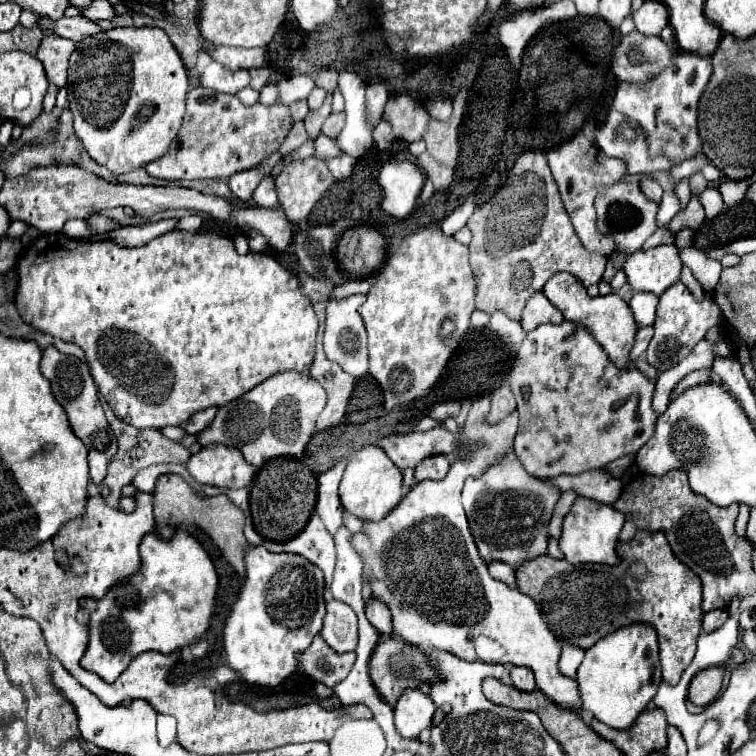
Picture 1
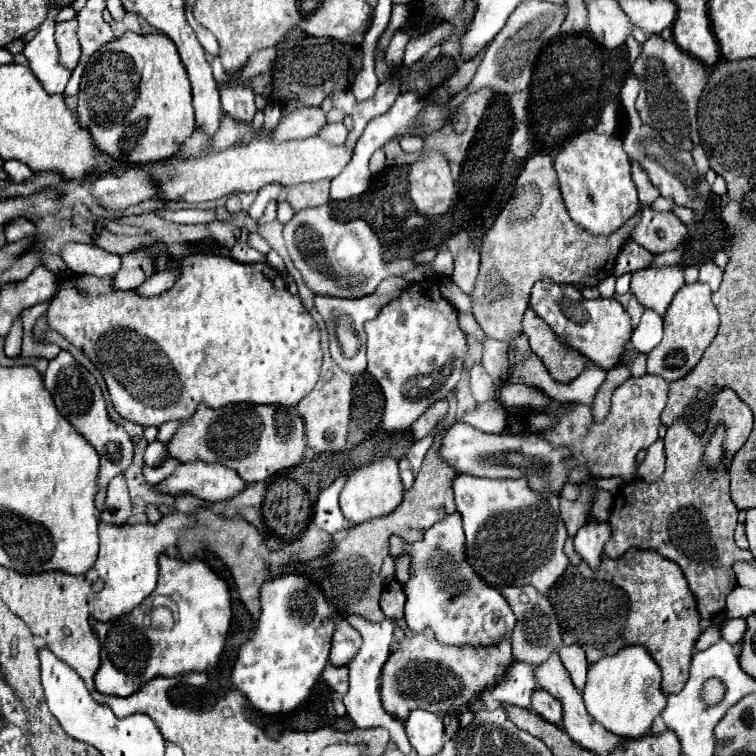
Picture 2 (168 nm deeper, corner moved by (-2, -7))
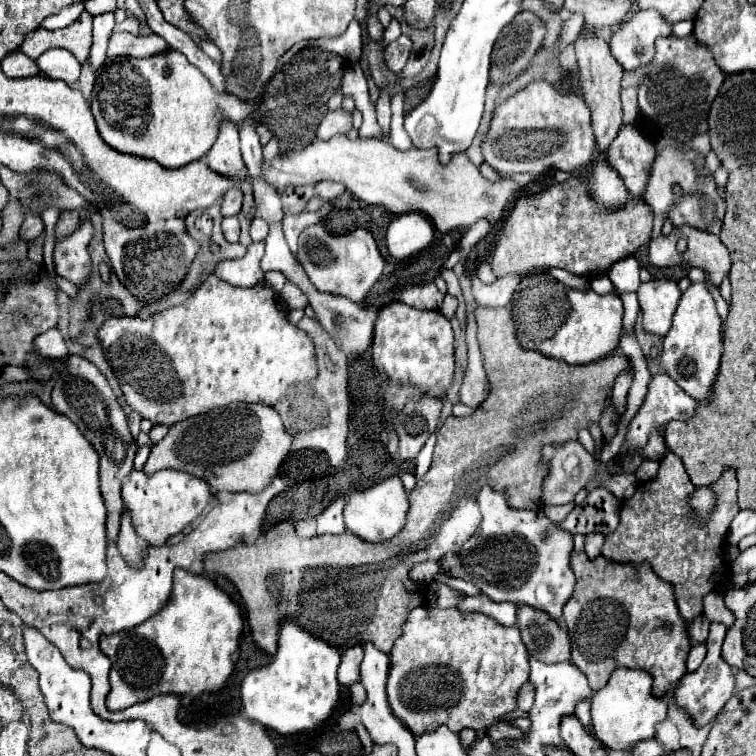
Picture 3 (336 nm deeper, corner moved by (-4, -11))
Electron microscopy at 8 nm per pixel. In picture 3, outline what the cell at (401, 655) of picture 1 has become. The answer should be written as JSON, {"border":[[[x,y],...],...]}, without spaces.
{"border":[[[414,608],[402,626],[402,636],[394,642],[390,652],[388,702],[394,716],[402,724],[406,724],[414,736],[428,732],[438,724],[448,726],[452,732],[460,732],[462,728],[488,728],[494,720],[506,718],[516,710],[516,694],[528,680],[528,672],[528,650],[520,640],[520,632],[516,626],[506,628],[492,618],[478,614],[460,614],[454,608],[438,612],[424,612],[422,608]]]}

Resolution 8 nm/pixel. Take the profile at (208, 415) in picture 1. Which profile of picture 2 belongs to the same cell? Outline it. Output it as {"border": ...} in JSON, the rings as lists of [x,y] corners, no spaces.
{"border":[[[166,422],[166,424],[162,424],[158,428],[158,440],[166,444],[172,438],[172,434],[178,430],[178,426],[180,426],[180,422]]]}

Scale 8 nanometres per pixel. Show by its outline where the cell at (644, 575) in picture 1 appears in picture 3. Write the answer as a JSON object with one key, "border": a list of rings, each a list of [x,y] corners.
{"border":[[[572,552],[570,566],[572,572],[576,574],[576,588],[568,604],[564,606],[564,624],[572,640],[572,664],[576,664],[586,674],[590,688],[592,690],[602,688],[610,678],[612,670],[626,666],[626,668],[640,668],[652,674],[654,696],[662,698],[664,694],[668,694],[686,674],[686,658],[692,648],[688,626],[676,608],[674,586],[666,584],[658,574],[654,574],[650,564],[646,562],[640,564],[638,570],[638,566],[634,566],[632,562],[620,564],[604,556],[590,560],[584,552]]]}

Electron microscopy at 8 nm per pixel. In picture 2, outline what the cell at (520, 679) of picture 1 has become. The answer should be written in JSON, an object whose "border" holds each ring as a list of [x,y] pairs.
{"border":[[[538,690],[532,696],[532,706],[546,722],[552,722],[552,724],[560,726],[560,722],[562,722],[562,704],[552,694],[548,694],[546,690],[542,690],[542,692]]]}

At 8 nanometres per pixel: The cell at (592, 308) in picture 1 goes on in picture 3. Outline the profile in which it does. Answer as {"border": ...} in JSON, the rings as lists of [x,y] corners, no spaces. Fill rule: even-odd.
{"border":[[[550,274],[524,278],[514,292],[512,304],[512,318],[524,348],[538,350],[544,356],[562,358],[568,364],[588,364],[610,356],[610,352],[614,354],[622,336],[622,314],[624,308],[618,294],[598,296],[594,290],[572,290]],[[550,330],[558,332],[546,340]]]}

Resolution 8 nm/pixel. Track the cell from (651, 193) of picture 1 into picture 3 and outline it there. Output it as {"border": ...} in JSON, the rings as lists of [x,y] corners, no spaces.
{"border":[[[624,126],[610,144],[608,152],[610,162],[622,176],[630,194],[642,200],[650,178],[652,160],[656,158],[654,144],[646,136],[642,136],[634,126]]]}

